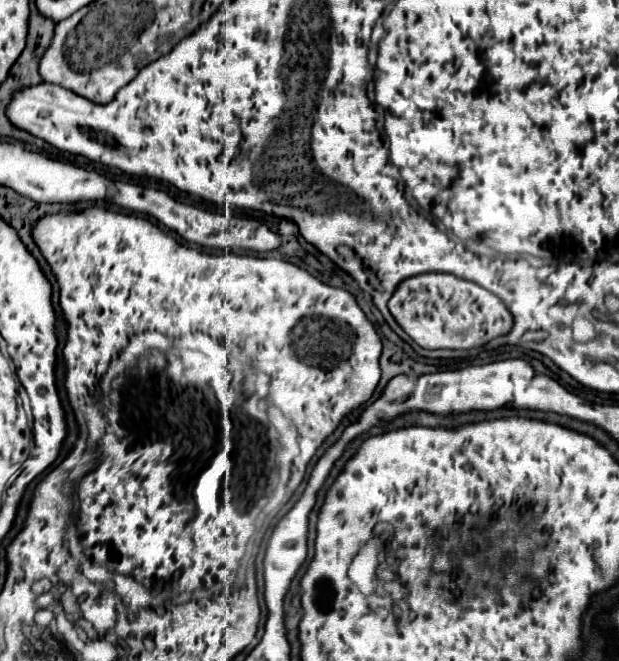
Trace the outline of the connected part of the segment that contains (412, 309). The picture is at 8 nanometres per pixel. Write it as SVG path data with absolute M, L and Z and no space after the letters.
M418 274L402 280L388 300L400 328L422 348L476 348L510 330L510 312L488 290L452 274Z

